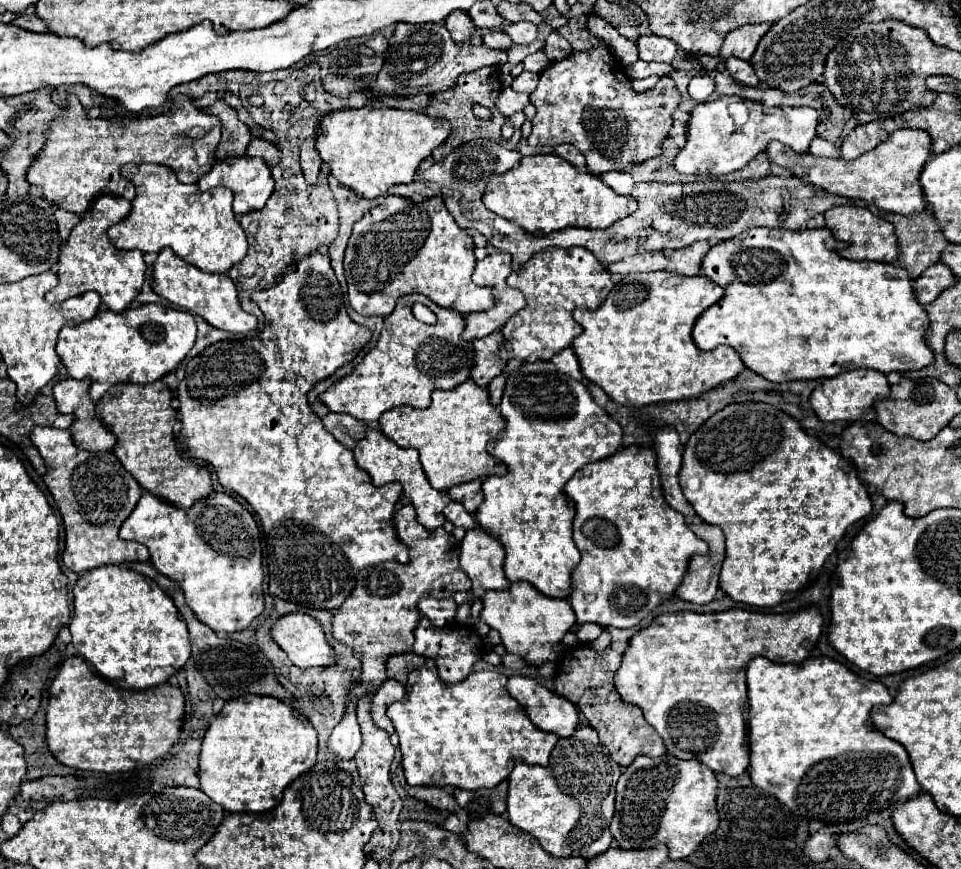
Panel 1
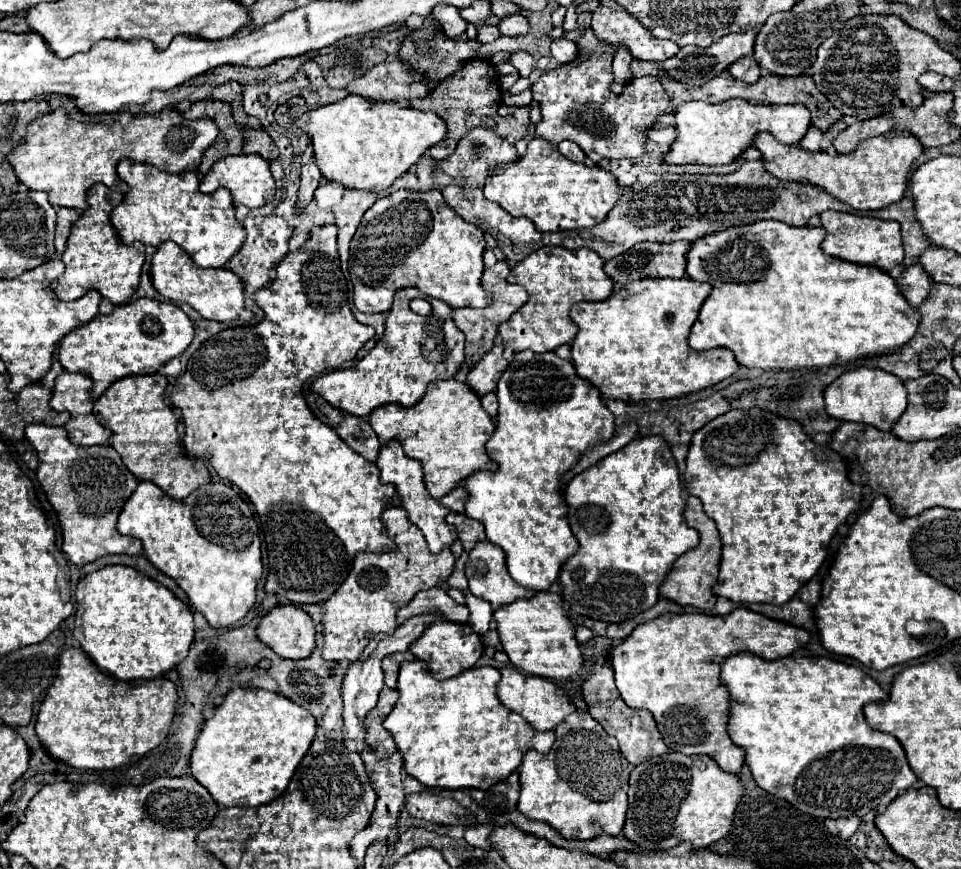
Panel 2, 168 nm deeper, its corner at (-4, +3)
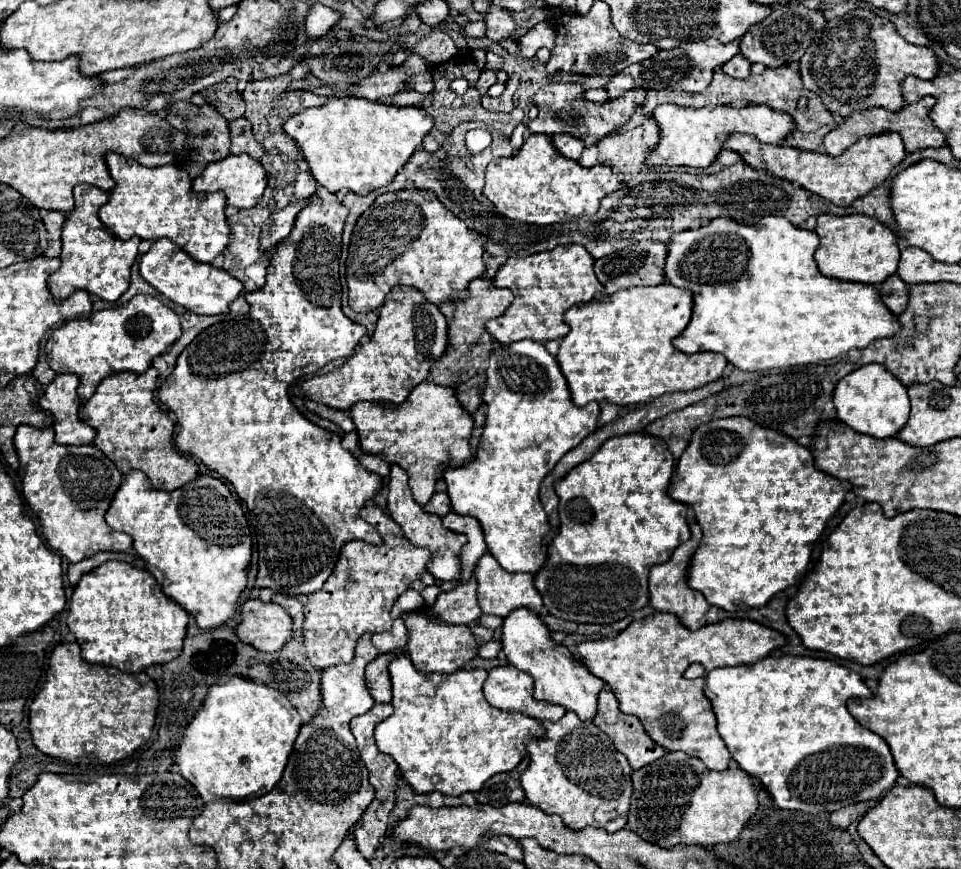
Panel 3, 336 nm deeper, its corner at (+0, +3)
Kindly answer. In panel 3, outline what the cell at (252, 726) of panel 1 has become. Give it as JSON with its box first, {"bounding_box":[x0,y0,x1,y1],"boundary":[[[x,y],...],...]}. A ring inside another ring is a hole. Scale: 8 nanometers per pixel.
{"bounding_box":[175,676,303,802],"boundary":[[[231,676],[229,680],[213,684],[209,688],[203,708],[195,714],[193,722],[187,726],[175,754],[179,774],[197,788],[199,796],[205,802],[259,798],[271,792],[271,788],[275,788],[275,784],[281,780],[281,774],[285,770],[287,758],[293,750],[295,736],[299,734],[301,724],[303,722],[299,712],[281,692],[275,692],[265,684],[255,684],[253,680],[241,676]]]}

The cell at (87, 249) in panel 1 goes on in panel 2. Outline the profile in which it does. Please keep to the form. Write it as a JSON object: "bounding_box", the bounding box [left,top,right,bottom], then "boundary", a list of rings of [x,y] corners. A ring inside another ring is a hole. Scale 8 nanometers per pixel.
{"bounding_box":[51,183,145,304],"boundary":[[[101,183],[93,184],[87,190],[87,204],[89,208],[79,216],[79,220],[71,226],[71,234],[67,240],[67,250],[63,252],[61,260],[65,264],[65,272],[53,280],[51,288],[59,296],[59,300],[75,300],[81,298],[89,290],[97,290],[103,298],[111,300],[113,304],[127,302],[137,286],[141,276],[141,266],[145,262],[145,246],[141,242],[133,242],[131,246],[125,246],[111,220],[109,214],[115,206],[119,206],[123,196],[119,192],[113,192],[111,188]]]}

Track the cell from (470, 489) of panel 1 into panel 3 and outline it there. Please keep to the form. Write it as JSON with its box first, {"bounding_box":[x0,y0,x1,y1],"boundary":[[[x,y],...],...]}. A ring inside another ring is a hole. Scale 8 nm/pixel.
{"bounding_box":[423,492,451,518],"boundary":[[[435,492],[431,502],[427,502],[423,508],[427,512],[433,512],[433,514],[443,518],[443,516],[447,516],[447,512],[451,512],[451,502],[449,502],[449,496],[445,492]]]}

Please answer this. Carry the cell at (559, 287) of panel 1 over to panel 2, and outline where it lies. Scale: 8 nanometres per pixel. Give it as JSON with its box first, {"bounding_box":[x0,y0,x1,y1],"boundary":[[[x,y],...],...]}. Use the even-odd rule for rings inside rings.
{"bounding_box":[499,248,613,354],"boundary":[[[541,248],[517,262],[511,270],[511,280],[521,284],[529,294],[527,304],[521,306],[507,322],[499,324],[503,346],[513,348],[515,352],[529,348],[541,354],[551,352],[561,344],[569,344],[577,332],[575,324],[571,324],[569,308],[581,300],[605,300],[613,292],[613,280],[603,272],[603,260],[587,248]]]}

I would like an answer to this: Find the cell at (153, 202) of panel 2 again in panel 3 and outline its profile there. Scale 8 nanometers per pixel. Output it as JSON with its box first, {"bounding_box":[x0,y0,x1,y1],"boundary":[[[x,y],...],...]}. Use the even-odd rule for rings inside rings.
{"bounding_box":[99,152,231,262],"boundary":[[[109,152],[107,168],[115,180],[115,188],[111,190],[109,202],[99,210],[99,218],[117,238],[127,240],[131,236],[139,236],[149,242],[169,238],[197,262],[213,262],[229,244],[231,226],[225,216],[227,202],[223,192],[199,196],[191,188],[189,174],[174,164],[147,168]]]}

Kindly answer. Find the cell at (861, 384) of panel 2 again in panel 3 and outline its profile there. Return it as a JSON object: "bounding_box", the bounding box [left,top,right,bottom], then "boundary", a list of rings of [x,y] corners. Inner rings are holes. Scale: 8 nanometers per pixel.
{"bounding_box":[833,364,909,438],"boundary":[[[865,364],[839,380],[833,392],[833,404],[841,422],[851,426],[855,432],[869,434],[873,438],[895,436],[909,418],[907,388],[879,364]]]}

